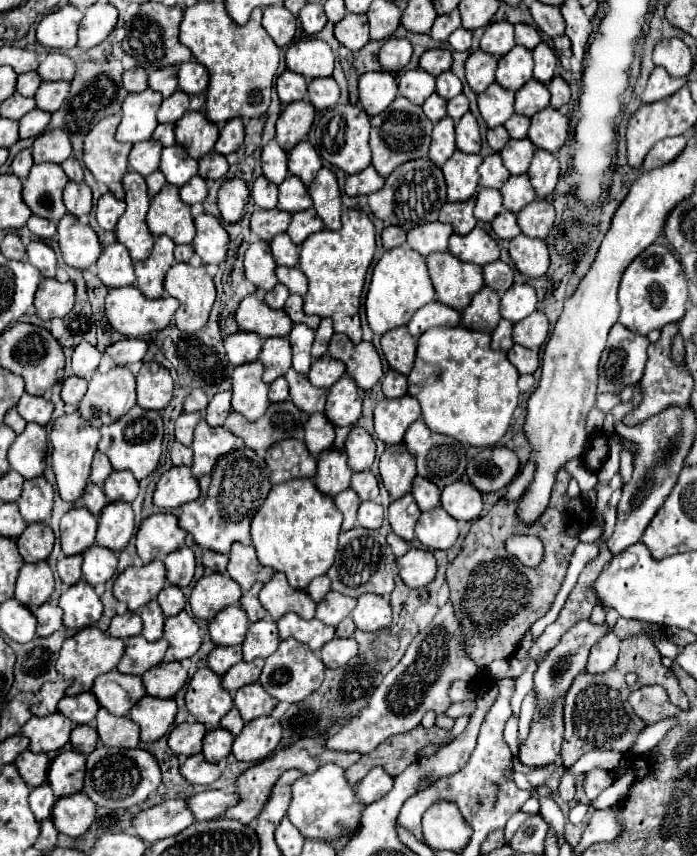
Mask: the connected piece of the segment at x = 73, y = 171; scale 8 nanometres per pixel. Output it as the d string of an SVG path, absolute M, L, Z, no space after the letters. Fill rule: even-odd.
M74 156L68 158L66 162L62 162L60 166L62 166L62 170L66 172L66 176L68 176L72 182L82 182L82 178L84 178L82 166L80 166L80 162L78 162Z

